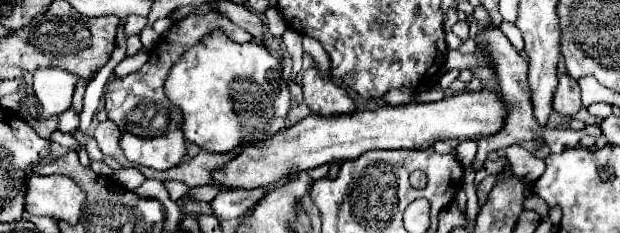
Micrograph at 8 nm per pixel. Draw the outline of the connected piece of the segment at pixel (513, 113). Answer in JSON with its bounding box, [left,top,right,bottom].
[471,27,601,171]

